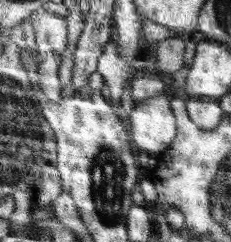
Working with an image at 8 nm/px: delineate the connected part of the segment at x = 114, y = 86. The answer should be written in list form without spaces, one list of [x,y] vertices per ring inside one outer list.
[[[112,41],[108,42],[103,49],[102,55],[97,61],[96,73],[102,75],[106,85],[110,89],[112,100],[110,105],[114,105],[114,113],[122,113],[120,97],[128,77],[132,73],[132,65],[126,63],[118,55],[118,47]]]

